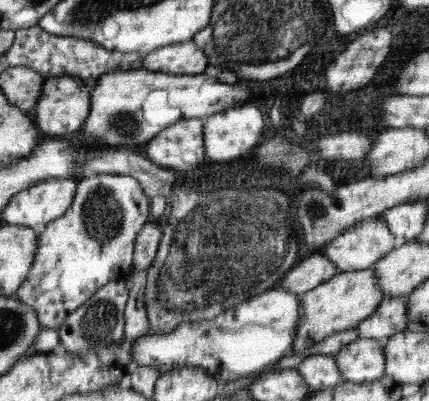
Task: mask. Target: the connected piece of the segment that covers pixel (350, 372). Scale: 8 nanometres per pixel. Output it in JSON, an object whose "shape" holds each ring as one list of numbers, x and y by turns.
{"shape":[[355,337,336,355,344,381,365,384,385,374,384,344,376,339]]}

